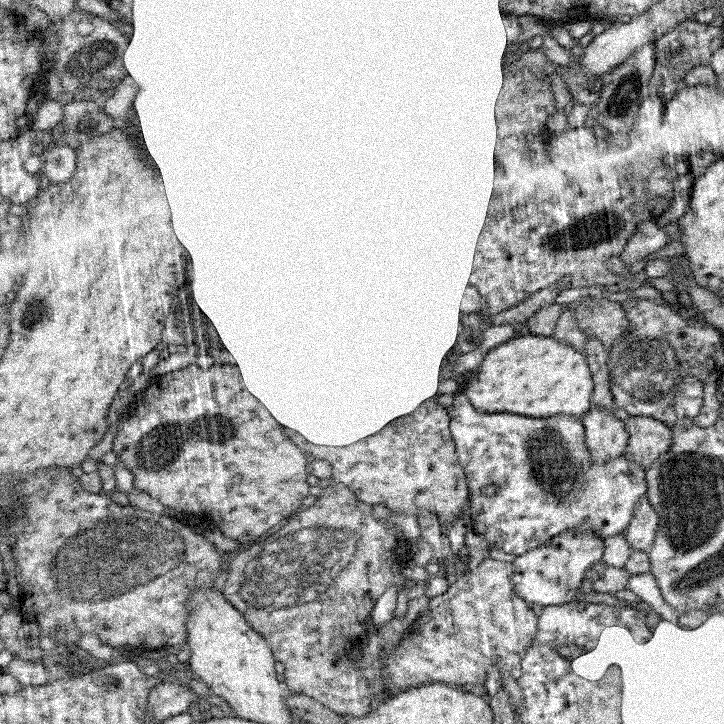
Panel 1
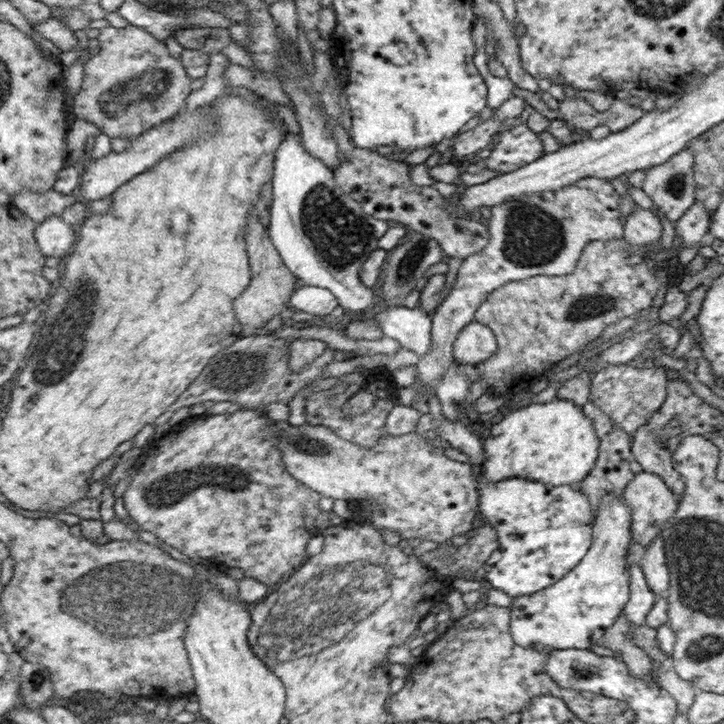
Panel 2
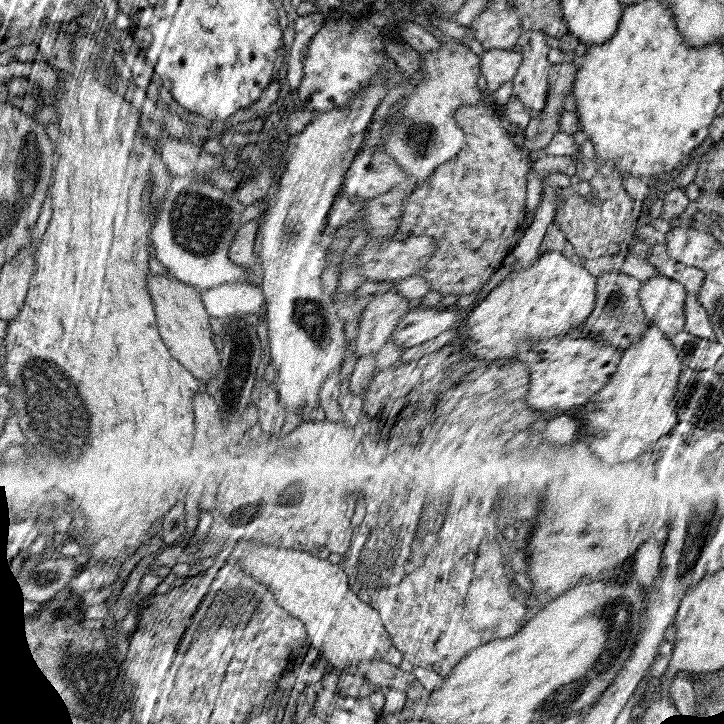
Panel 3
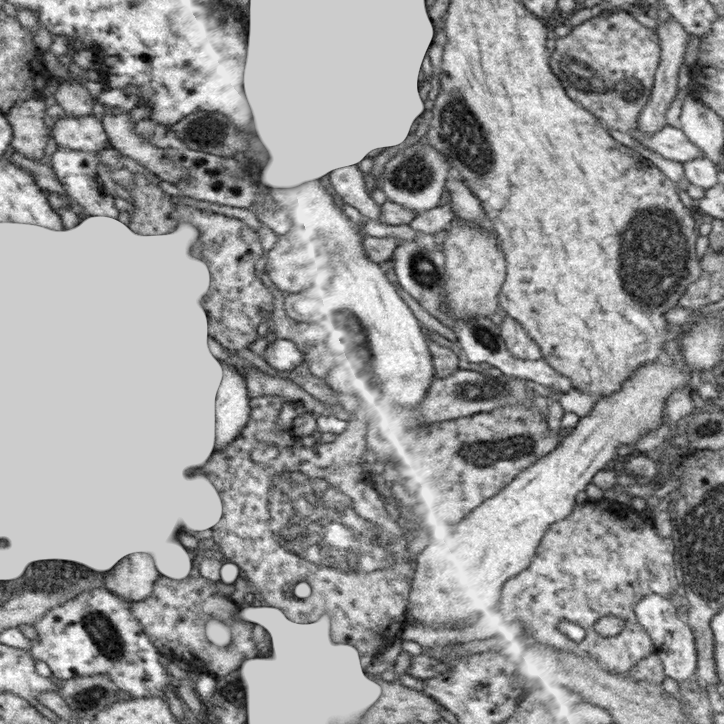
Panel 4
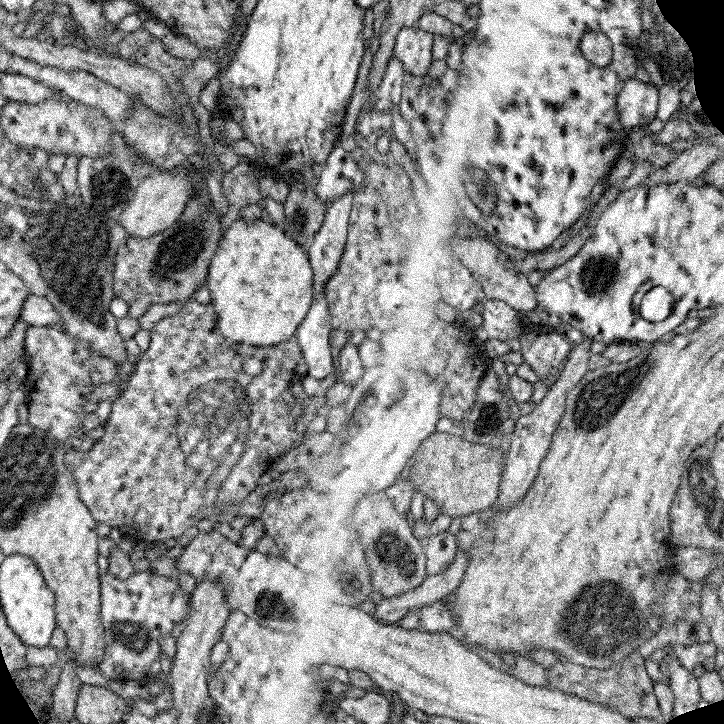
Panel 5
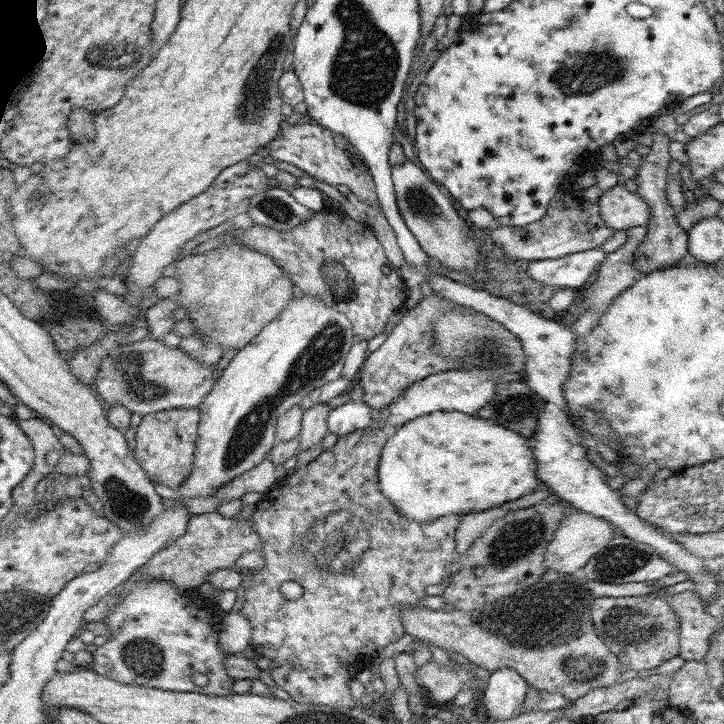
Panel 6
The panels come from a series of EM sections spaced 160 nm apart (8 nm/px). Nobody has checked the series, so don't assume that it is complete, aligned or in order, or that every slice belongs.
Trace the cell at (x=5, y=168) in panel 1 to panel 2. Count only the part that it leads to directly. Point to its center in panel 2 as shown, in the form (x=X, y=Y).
(x=56, y=238)

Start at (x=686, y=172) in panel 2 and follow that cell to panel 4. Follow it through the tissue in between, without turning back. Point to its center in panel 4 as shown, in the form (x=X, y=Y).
(x=73, y=97)

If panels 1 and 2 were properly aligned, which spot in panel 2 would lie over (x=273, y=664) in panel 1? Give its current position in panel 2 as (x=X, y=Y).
(x=284, y=716)

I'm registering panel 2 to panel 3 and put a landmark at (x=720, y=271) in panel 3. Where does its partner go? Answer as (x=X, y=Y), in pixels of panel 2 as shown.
(x=706, y=506)

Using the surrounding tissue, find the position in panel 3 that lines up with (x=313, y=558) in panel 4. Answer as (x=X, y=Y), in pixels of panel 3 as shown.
(x=435, y=536)

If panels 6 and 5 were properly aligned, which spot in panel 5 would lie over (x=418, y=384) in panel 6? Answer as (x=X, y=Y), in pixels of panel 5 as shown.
(x=337, y=300)

